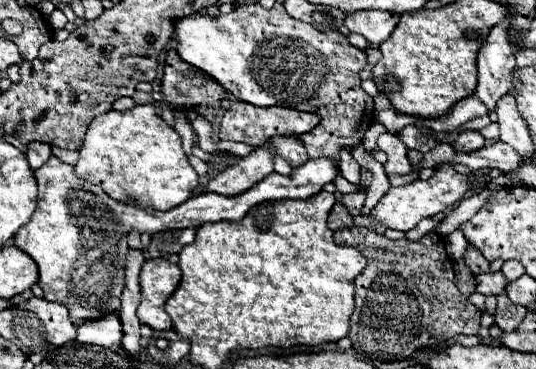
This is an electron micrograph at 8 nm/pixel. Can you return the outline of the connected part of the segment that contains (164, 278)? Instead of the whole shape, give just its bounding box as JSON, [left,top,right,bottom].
[137,259,181,331]

